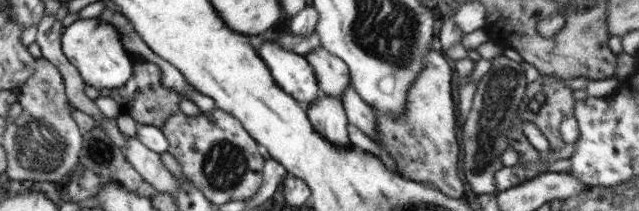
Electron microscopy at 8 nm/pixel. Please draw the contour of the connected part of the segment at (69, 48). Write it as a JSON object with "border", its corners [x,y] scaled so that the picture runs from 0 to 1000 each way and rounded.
{"border":[[[153,81],[121,90],[99,137],[95,232],[105,280],[122,327],[130,389],[153,427],[178,427],[199,398],[208,346],[210,289],[189,204],[189,166],[174,109]]]}

